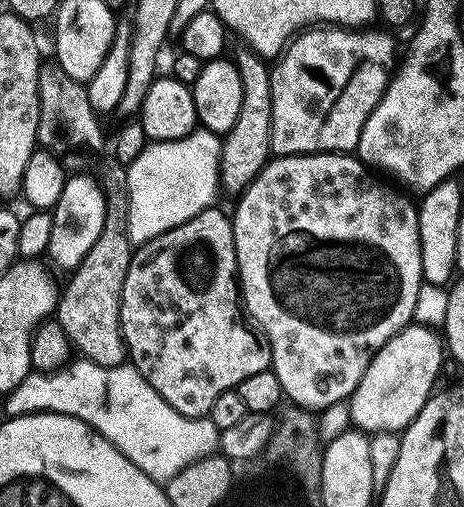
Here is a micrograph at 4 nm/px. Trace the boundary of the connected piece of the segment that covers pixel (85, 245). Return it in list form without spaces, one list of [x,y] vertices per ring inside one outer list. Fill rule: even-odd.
[[[77,175],[74,179],[72,176],[63,189],[63,197],[59,197],[59,205],[53,208],[51,214],[53,228],[48,262],[58,272],[77,271],[79,265],[83,265],[83,257],[87,257],[87,253],[91,253],[91,248],[98,243],[99,237],[103,237],[103,229],[109,216],[104,186],[98,180],[96,183],[89,175]]]

